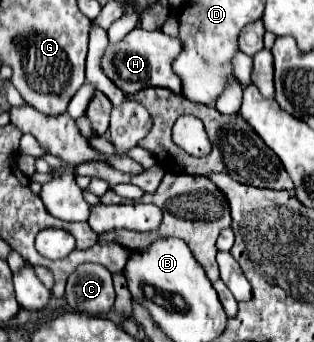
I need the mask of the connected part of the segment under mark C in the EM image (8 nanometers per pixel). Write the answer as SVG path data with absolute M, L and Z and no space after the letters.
M80 264L66 282L66 302L76 312L104 316L112 310L116 300L112 274L102 264Z

